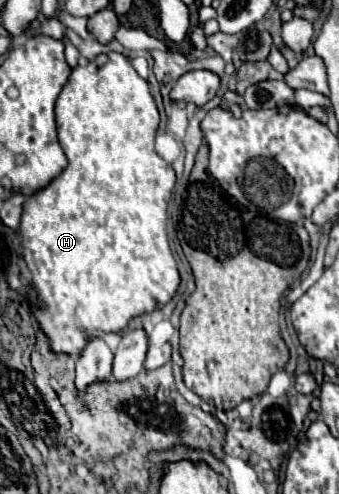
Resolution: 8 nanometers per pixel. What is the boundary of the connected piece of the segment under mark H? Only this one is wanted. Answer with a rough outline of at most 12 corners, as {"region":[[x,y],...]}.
{"region":[[119,52],[57,98],[69,164],[27,196],[55,352],[175,294],[175,172]]}

